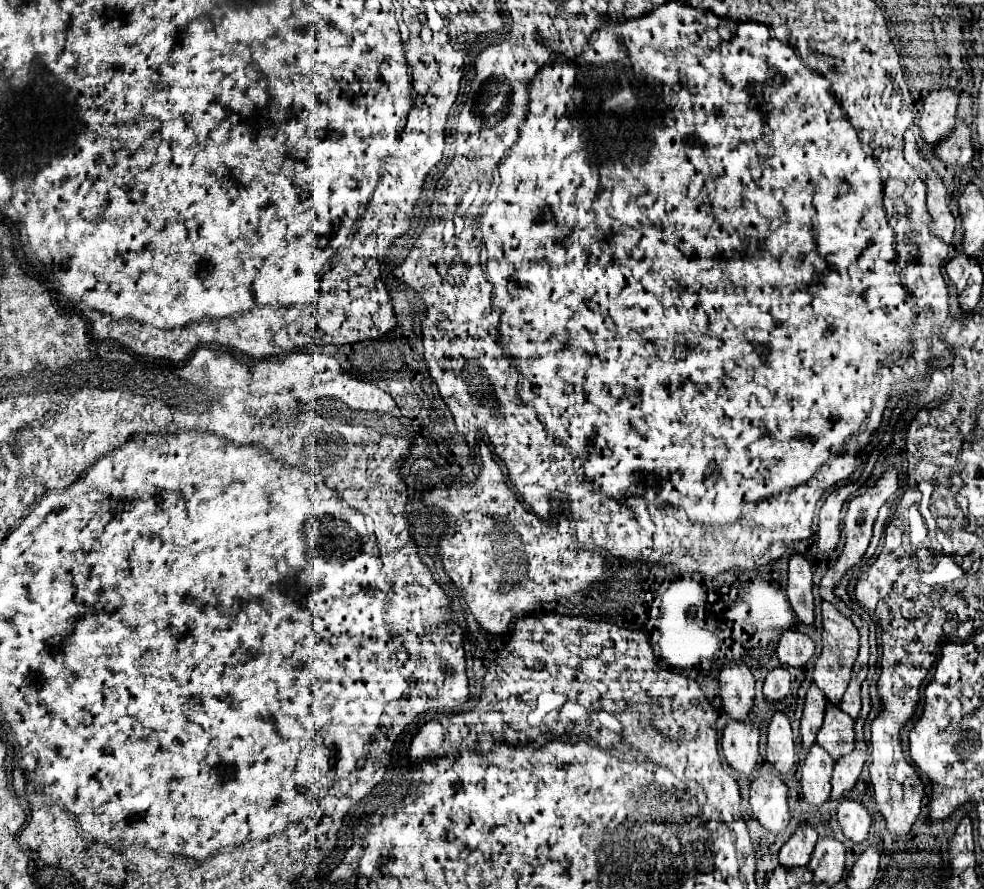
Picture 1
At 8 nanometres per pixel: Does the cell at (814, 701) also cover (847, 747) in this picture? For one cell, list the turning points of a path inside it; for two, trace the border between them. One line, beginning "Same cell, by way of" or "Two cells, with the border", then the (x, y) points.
Two cells, with the border (816, 742), (817, 733), (819, 732), (819, 729), (823, 726), (824, 723), (826, 700)

